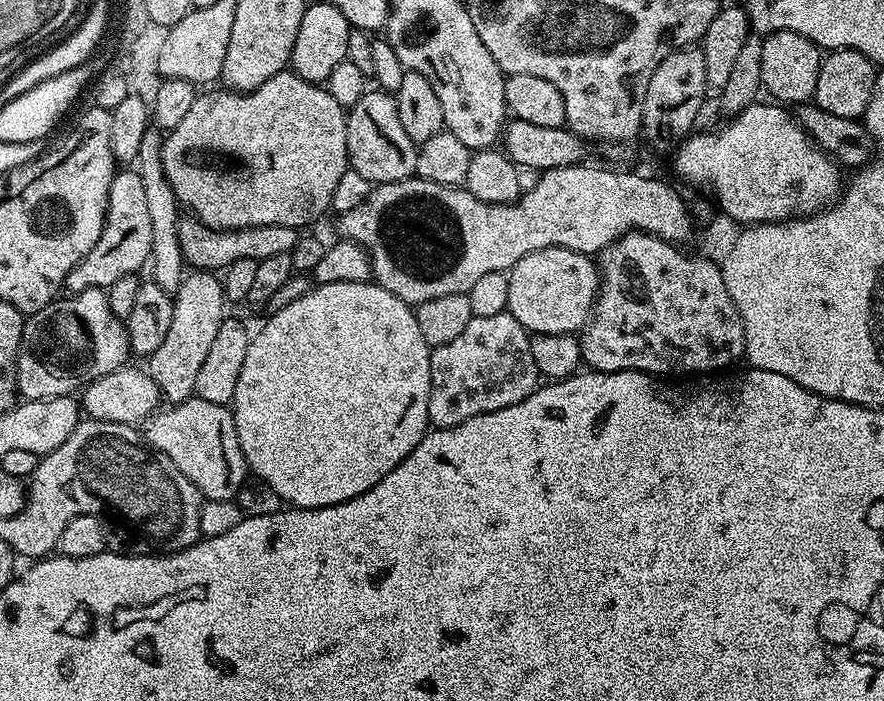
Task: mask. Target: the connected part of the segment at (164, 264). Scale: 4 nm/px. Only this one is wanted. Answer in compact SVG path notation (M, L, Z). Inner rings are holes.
M149 126L146 134L142 134L142 146L138 150L135 163L138 165L138 171L142 178L142 186L146 189L146 203L150 210L150 230L152 231L152 255L150 257L152 272L150 272L150 279L158 286L162 286L162 290L166 290L169 294L175 294L179 290L186 272L184 255L180 250L177 232L182 219L182 212L176 203L176 195L162 170L163 145L164 136L161 129Z

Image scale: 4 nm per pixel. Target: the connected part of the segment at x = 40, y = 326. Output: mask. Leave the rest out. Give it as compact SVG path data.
M87 288L67 298L69 300L57 299L25 319L16 363L16 390L24 400L49 400L59 396L72 396L90 382L125 367L127 360L124 359L130 356L125 321L110 310L105 289Z

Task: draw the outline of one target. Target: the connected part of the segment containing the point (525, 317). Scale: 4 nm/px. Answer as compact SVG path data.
M569 248L526 254L508 272L508 311L532 334L576 334L588 323L600 290L600 274L591 255Z

